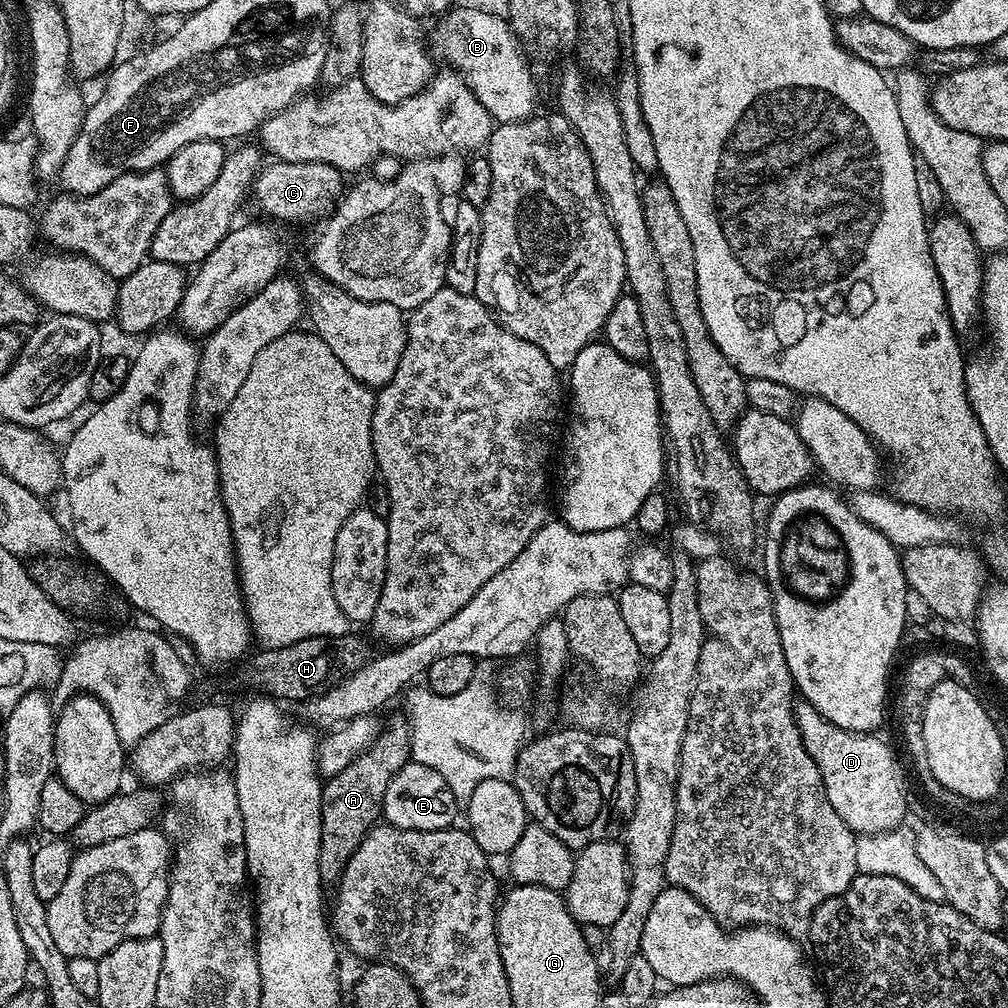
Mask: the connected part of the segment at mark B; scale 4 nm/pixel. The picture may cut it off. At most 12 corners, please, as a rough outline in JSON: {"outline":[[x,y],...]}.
{"outline":[[453,7],[431,51],[496,124],[537,111],[530,60],[507,19]]}

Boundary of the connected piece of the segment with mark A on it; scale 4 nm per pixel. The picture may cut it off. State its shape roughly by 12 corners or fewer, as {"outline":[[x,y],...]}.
{"outline":[[396,716],[322,794],[321,881],[332,886],[409,763]]}

